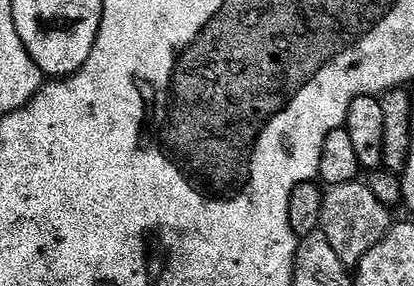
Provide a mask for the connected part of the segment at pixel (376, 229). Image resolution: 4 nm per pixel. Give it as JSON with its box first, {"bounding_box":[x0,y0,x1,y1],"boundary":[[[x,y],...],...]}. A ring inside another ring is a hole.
{"bounding_box":[321,181,393,269],"boundary":[[[363,181],[342,183],[330,188],[324,196],[321,235],[327,243],[333,245],[333,253],[337,253],[339,260],[348,269],[358,268],[359,262],[365,257],[365,253],[369,253],[369,249],[376,247],[387,236],[387,232],[391,230],[392,226],[393,218],[391,219],[390,209],[375,196],[374,189],[366,187]]]}

